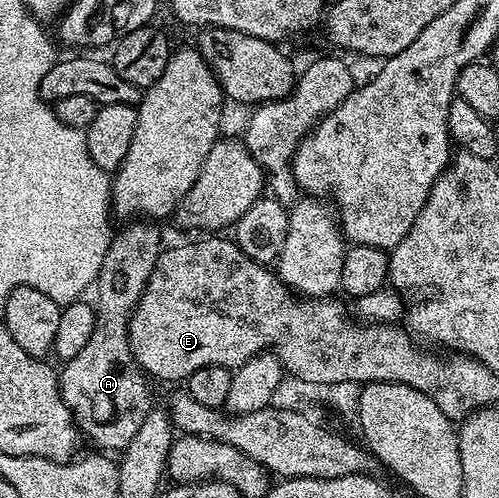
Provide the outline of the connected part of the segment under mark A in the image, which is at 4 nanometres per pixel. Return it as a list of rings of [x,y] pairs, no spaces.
[[[130,221],[125,224],[126,227],[122,232],[115,234],[111,238],[108,245],[108,253],[104,253],[104,265],[100,265],[100,273],[96,280],[96,292],[98,291],[98,303],[96,302],[96,318],[94,321],[94,328],[92,329],[92,337],[88,337],[88,342],[84,344],[84,349],[80,349],[80,353],[76,353],[76,357],[65,360],[61,364],[60,374],[58,377],[58,384],[60,385],[60,393],[64,397],[64,405],[68,405],[68,409],[74,414],[74,422],[78,424],[79,432],[83,436],[86,435],[95,443],[95,448],[101,449],[106,453],[121,452],[132,441],[132,437],[136,437],[136,433],[140,433],[140,425],[144,425],[144,417],[148,417],[148,413],[152,409],[152,403],[150,403],[150,387],[148,382],[148,376],[141,367],[138,366],[138,362],[134,359],[134,354],[130,352],[130,318],[132,313],[136,309],[136,305],[140,301],[140,297],[144,293],[144,289],[148,285],[148,277],[152,277],[152,269],[156,269],[156,261],[163,253],[163,245],[161,241],[160,230],[153,222],[150,221]]]

